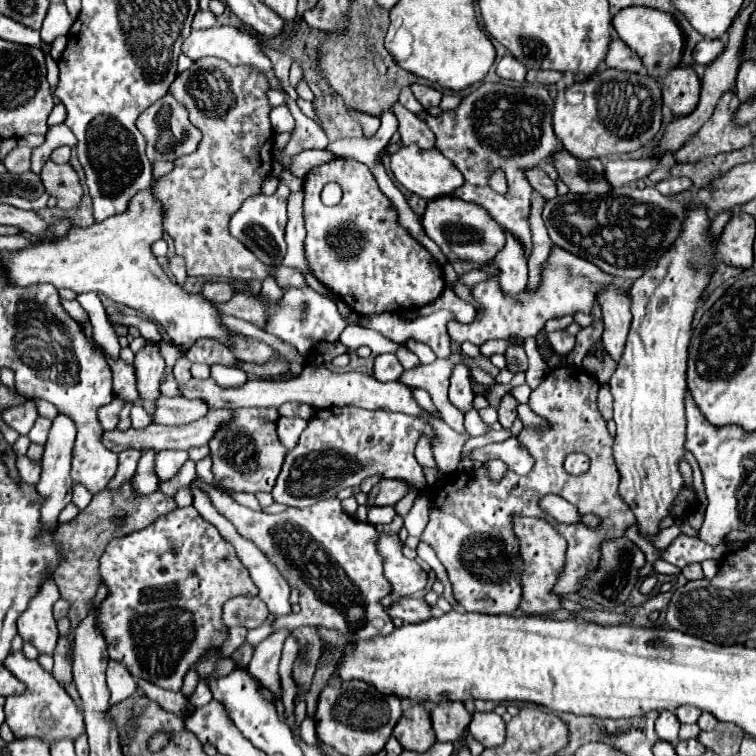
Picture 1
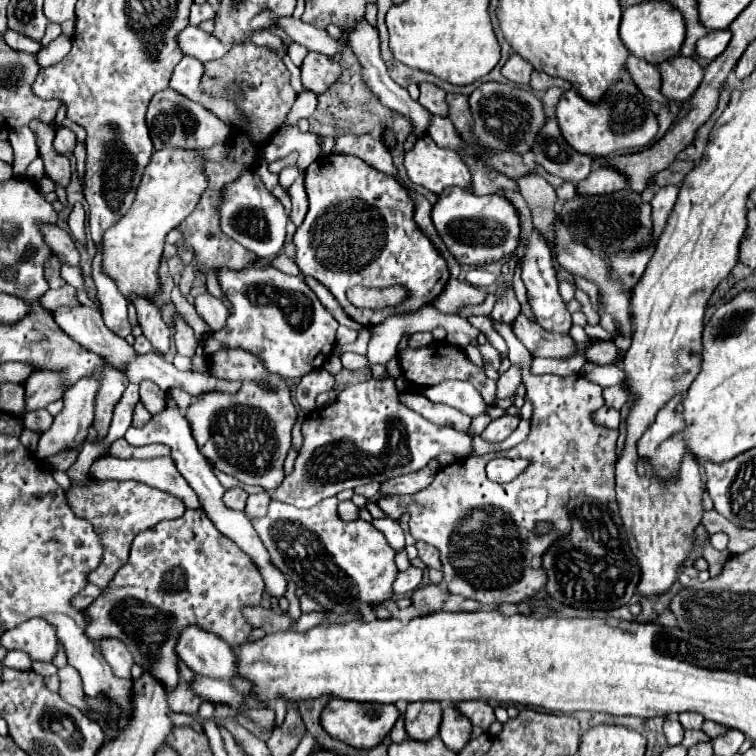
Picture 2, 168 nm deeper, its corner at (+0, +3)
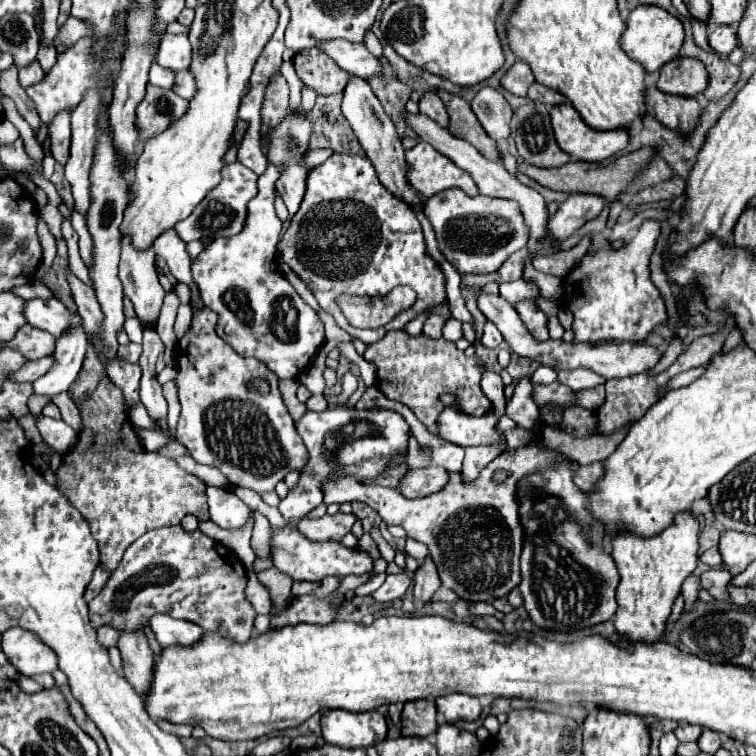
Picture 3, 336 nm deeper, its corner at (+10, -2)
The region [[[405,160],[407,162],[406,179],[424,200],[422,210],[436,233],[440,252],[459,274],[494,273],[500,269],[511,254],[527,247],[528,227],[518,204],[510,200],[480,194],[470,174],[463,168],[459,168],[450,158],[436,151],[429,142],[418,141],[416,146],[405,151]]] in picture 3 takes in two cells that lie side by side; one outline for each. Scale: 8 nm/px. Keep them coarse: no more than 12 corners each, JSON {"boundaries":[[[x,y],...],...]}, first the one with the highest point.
{"boundaries":[[[418,141],[406,179],[423,200],[449,188],[479,194],[470,174]],[[449,188],[422,210],[459,274],[527,247],[513,201]]]}

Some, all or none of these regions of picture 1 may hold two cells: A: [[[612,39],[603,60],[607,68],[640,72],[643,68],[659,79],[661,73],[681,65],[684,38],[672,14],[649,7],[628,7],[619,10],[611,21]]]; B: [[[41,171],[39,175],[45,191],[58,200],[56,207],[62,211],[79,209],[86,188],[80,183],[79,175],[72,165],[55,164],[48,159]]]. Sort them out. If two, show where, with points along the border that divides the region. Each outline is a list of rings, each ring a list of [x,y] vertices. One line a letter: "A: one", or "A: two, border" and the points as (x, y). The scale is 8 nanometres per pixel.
A: two, border (614, 34), (637, 56), (644, 67)
B: one

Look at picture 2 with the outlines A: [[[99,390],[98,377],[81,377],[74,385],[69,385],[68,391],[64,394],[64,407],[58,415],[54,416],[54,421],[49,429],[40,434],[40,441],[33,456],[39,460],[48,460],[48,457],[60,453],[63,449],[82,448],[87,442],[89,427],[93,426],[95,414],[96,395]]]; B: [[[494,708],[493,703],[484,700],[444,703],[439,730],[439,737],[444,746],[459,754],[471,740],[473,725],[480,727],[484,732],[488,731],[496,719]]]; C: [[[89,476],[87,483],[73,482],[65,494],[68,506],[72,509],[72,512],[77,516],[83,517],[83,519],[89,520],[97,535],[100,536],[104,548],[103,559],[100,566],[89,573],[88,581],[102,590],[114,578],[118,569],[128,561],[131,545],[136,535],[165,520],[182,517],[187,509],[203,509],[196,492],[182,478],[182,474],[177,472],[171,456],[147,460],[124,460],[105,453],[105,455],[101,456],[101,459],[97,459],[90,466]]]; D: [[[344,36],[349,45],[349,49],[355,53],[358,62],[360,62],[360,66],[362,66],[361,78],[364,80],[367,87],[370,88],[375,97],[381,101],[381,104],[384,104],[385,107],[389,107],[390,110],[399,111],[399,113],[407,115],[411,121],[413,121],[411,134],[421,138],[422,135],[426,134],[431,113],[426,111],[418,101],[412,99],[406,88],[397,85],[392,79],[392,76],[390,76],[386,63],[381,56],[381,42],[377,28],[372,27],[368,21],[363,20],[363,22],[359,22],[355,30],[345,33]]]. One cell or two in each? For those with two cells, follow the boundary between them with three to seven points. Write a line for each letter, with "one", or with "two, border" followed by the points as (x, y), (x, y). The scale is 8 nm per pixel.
A: one
B: two, border (453, 704), (463, 715), (472, 725)
C: two, border (90, 477), (97, 479), (139, 480), (156, 486), (161, 490), (170, 491), (187, 508)
D: one

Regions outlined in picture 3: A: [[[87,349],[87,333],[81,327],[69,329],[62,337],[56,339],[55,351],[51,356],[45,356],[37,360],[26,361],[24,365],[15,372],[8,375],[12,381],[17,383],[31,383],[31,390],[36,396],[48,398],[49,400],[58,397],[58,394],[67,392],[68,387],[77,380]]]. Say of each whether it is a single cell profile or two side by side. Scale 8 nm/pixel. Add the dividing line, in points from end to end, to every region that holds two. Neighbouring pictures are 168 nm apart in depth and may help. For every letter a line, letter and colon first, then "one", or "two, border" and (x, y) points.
A: two, border (52, 356), (52, 365), (44, 374), (37, 377), (31, 383)

